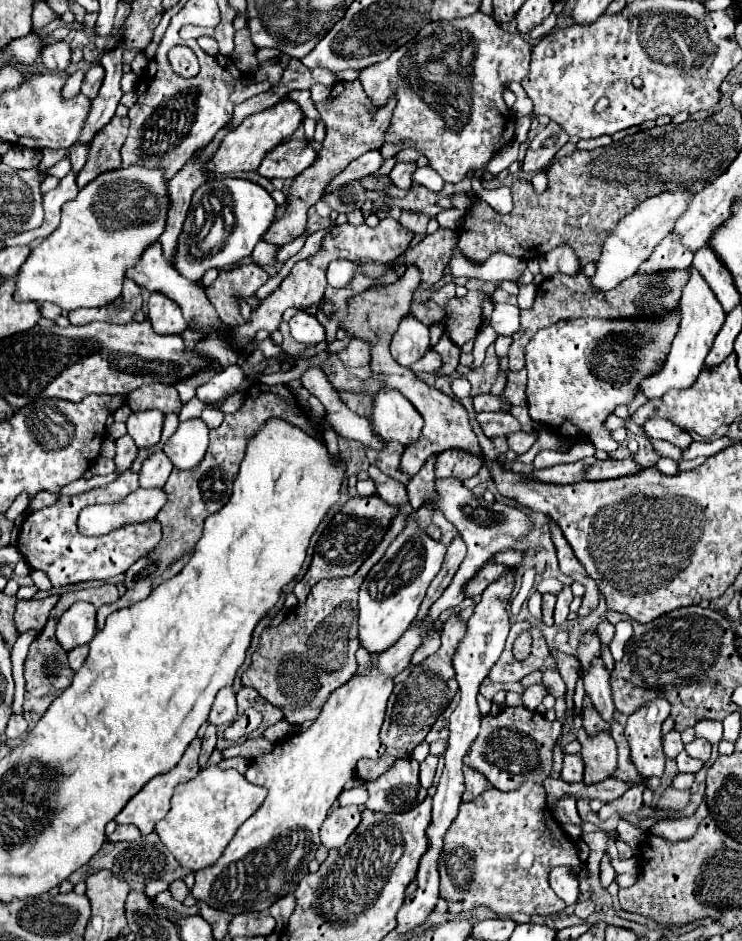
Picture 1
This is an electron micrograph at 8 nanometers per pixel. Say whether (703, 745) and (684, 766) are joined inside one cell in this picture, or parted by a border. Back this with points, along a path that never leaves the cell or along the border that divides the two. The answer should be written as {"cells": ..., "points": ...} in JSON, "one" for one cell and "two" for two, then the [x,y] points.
{"cells":"two","points":[[685,750],[687,751],[687,753],[689,753],[689,755],[691,755],[691,757],[696,757],[697,759],[701,759],[701,761],[704,762]]}

